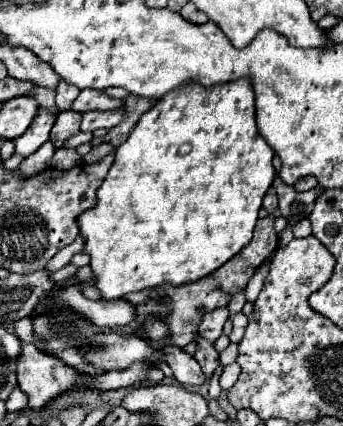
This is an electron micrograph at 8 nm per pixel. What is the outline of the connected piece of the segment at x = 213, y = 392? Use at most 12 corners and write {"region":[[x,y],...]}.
{"region":[[219,364],[212,378],[208,395],[217,399],[222,392],[219,378],[224,366]]}

